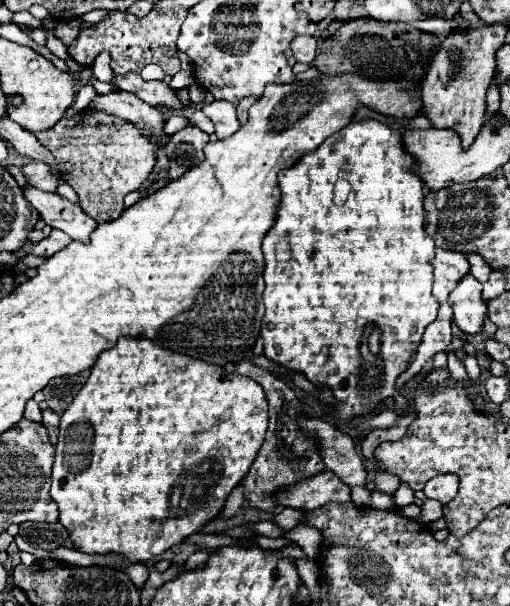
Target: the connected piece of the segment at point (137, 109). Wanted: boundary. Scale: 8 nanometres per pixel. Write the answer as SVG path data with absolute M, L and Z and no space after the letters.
M118 91L118 93L110 93L110 95L98 95L90 103L90 109L106 111L106 113L118 115L126 121L132 121L134 125L138 125L138 129L150 131L156 145L166 145L166 141L170 139L170 135L164 133L166 119L164 119L162 109L158 109L154 105L146 105L134 93Z

